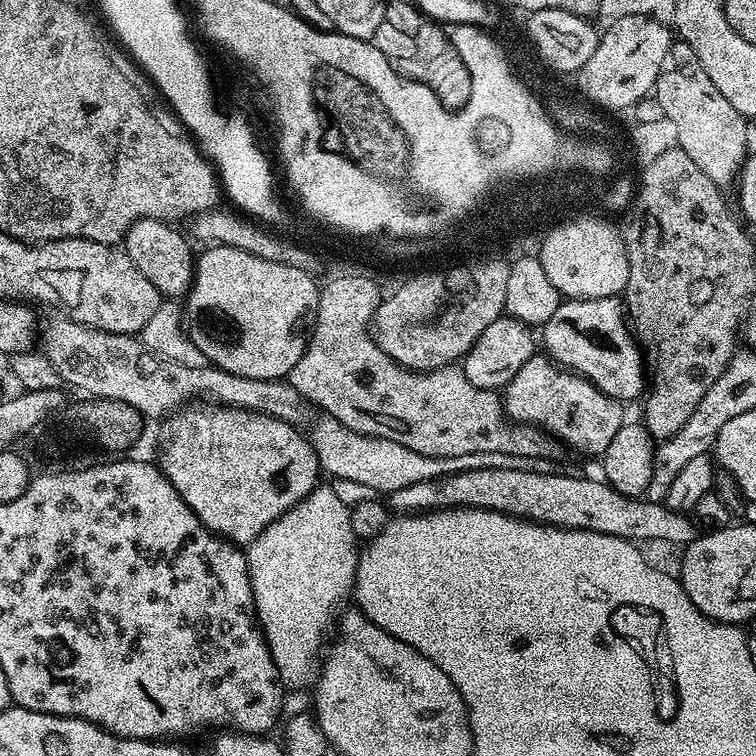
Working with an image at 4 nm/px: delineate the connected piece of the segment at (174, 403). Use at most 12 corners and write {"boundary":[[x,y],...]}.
{"boundary":[[63,318],[43,354],[85,397],[155,422],[189,402],[261,412],[268,380],[187,369]]}

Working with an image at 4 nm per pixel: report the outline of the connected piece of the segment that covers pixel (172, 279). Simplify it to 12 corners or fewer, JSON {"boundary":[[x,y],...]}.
{"boundary":[[140,219],[122,246],[161,297],[185,297],[189,242],[167,221]]}

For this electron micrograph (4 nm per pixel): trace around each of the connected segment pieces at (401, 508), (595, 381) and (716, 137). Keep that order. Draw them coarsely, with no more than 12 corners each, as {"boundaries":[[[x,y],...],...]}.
{"boundaries":[[[470,470],[391,492],[396,514],[485,508],[687,546],[691,515],[603,479]],[[617,297],[565,299],[547,355],[618,401],[646,360]],[[673,43],[654,94],[675,143],[721,190],[750,155],[750,124]]]}

